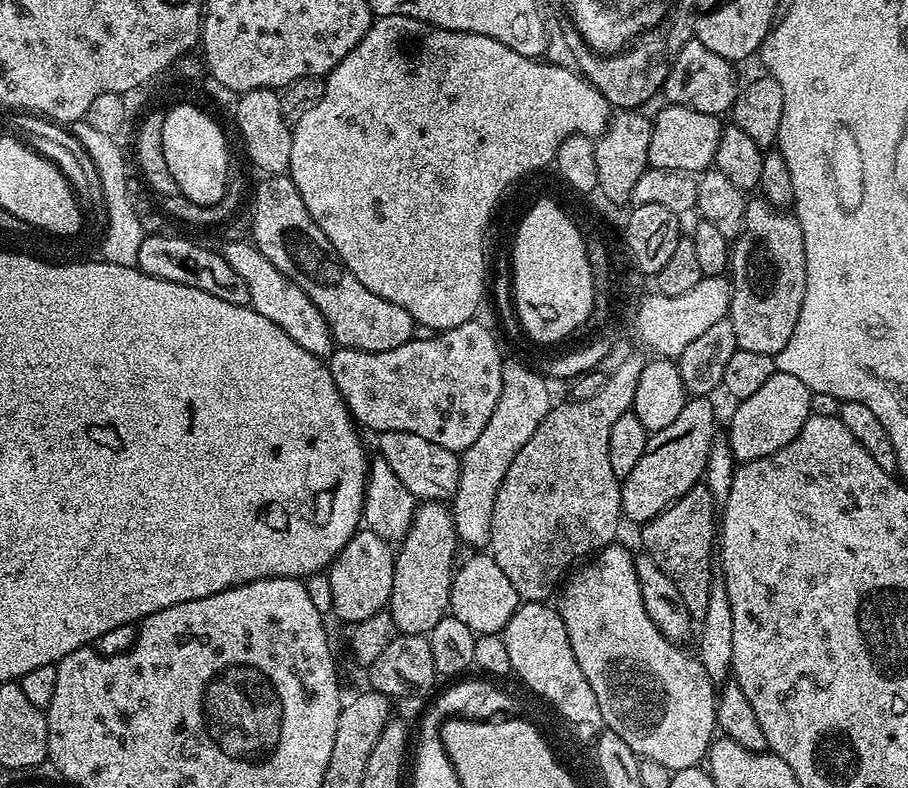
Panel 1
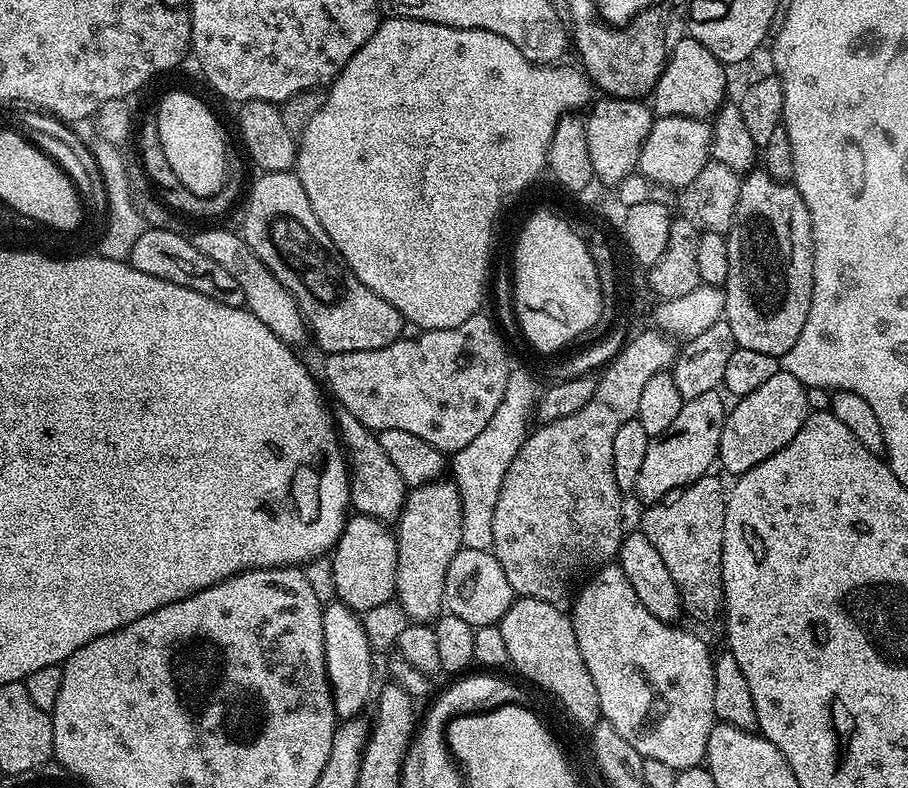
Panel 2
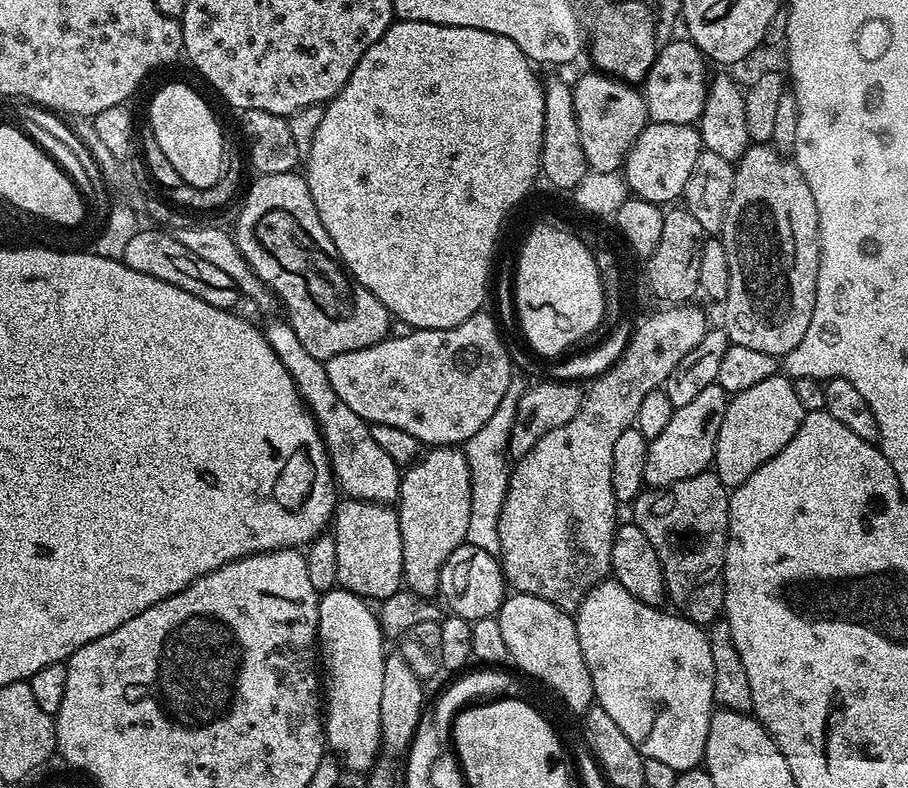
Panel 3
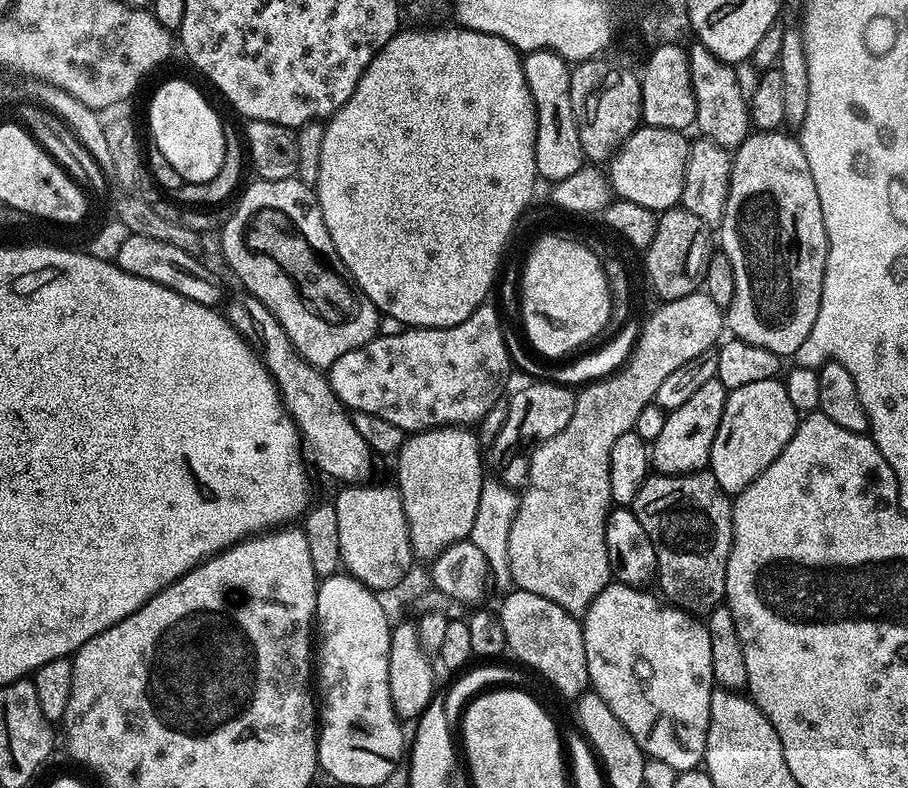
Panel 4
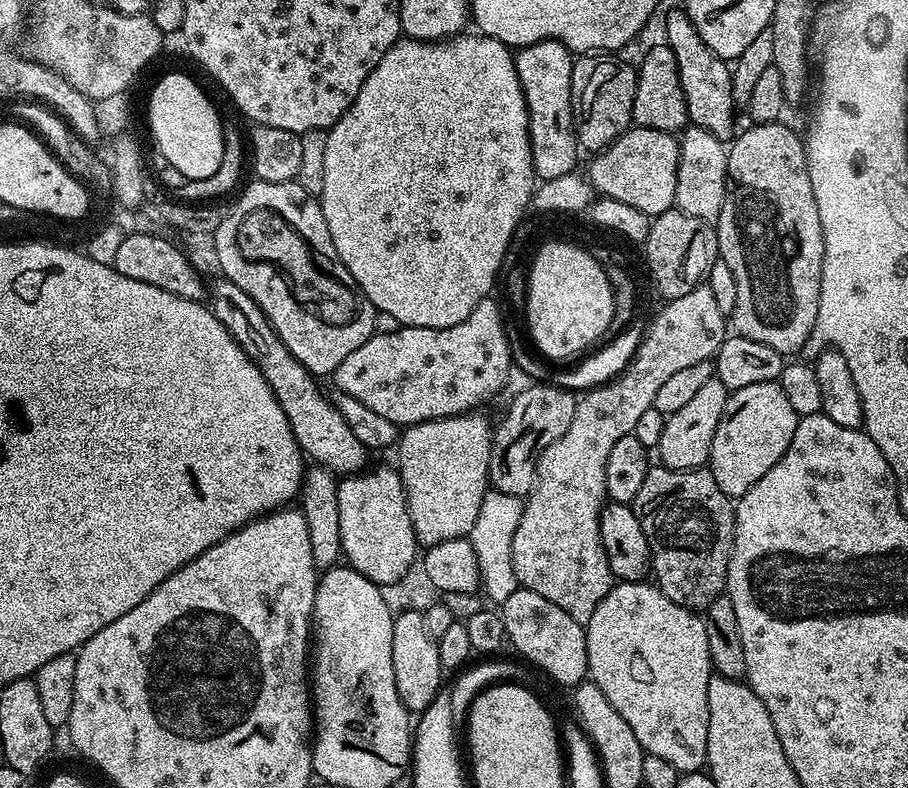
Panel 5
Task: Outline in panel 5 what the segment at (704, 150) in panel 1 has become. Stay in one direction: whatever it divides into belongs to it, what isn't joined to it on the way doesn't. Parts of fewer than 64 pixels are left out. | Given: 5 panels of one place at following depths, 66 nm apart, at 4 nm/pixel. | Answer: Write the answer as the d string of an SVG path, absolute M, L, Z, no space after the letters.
M633 126L589 160L586 179L601 197L626 202L626 206L634 206L650 218L675 205L680 142L673 133Z

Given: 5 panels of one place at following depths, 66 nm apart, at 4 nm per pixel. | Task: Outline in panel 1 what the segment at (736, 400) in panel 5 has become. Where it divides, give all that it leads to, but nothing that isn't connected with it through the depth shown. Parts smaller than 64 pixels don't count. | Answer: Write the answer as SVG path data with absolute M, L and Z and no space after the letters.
M776 371L755 394L739 401L732 412L732 421L729 422L726 433L735 460L757 460L774 454L774 450L782 450L782 446L786 446L798 435L812 415L812 393L806 382L794 378L794 374Z

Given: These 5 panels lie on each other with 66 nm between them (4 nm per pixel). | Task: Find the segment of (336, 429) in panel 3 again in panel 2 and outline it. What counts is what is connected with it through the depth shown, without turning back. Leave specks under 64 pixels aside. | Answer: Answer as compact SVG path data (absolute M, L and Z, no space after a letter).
M337 411L334 419L350 465L348 498L351 507L361 516L385 522L399 521L400 511L404 509L404 499L408 497L410 488L404 483L402 474L398 474L394 462L386 458L386 450L382 450L379 435L346 411Z

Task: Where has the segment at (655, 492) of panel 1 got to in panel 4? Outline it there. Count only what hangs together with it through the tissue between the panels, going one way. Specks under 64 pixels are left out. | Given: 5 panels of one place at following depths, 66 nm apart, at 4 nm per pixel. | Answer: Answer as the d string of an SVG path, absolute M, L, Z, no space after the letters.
M718 379L705 382L683 406L665 415L658 438L650 444L650 464L659 475L684 476L687 472L703 472L708 468L714 434L718 434L718 422L722 422L729 391Z

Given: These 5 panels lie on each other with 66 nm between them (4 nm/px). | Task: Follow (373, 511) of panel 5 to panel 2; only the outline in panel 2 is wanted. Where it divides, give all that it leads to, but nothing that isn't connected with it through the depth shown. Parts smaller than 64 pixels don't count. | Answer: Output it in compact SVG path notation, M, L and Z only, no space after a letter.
M359 514L349 515L330 559L334 566L334 590L339 603L357 614L363 614L383 603L393 602L398 546L395 531L385 521Z

